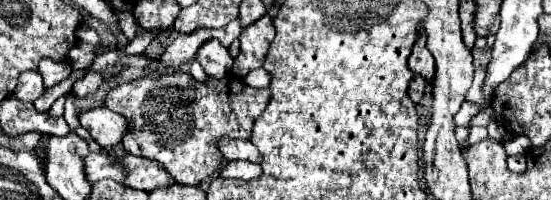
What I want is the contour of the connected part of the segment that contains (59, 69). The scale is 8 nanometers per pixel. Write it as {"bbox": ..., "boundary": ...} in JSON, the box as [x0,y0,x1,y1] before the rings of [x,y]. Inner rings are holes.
{"bbox":[38,60,72,88],"boundary":[[[42,60],[40,62],[40,68],[38,68],[42,80],[44,80],[44,86],[46,88],[52,88],[56,84],[60,84],[62,80],[66,80],[72,72],[72,68],[66,64],[66,62],[50,62],[50,60]]]}

